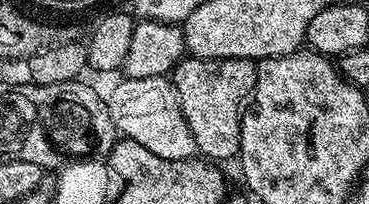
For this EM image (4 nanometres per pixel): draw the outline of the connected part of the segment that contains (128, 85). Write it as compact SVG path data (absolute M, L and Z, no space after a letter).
M158 76L157 78L141 78L140 80L123 78L120 81L120 84L111 93L106 93L105 96L105 103L115 123L116 133L120 137L145 146L145 150L151 151L152 154L157 154L157 158L165 158L166 160L192 159L197 152L193 142L193 134L181 114L181 106L175 93L175 86L170 79L167 76Z

